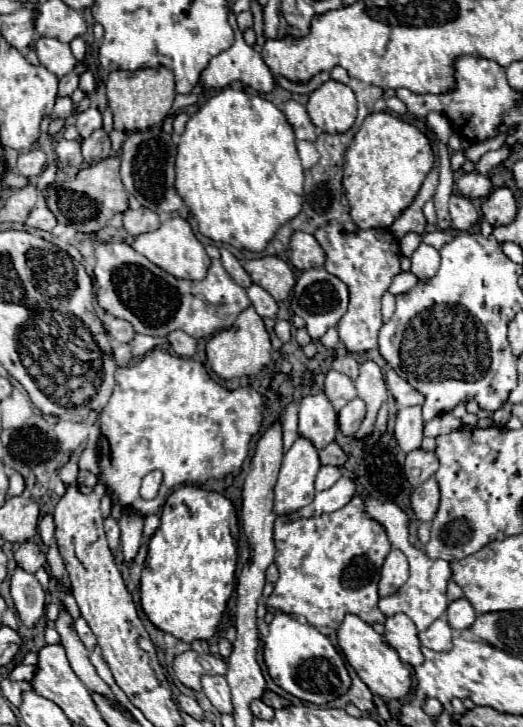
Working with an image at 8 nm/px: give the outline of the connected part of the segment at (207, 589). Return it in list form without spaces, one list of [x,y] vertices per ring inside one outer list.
[[[182,485],[172,491],[162,507],[160,527],[148,543],[148,557],[140,581],[142,609],[160,631],[172,633],[176,639],[186,643],[192,643],[194,639],[210,639],[216,633],[226,601],[236,588],[238,535],[237,511],[230,499],[196,485]]]

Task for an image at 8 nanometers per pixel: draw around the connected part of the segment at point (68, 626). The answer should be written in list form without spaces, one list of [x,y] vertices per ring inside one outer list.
[[[66,609],[60,611],[60,617],[56,621],[56,631],[60,633],[62,637],[62,647],[66,651],[66,657],[74,669],[74,673],[80,677],[80,681],[90,689],[90,691],[96,691],[96,693],[102,693],[102,695],[108,695],[108,697],[114,697],[110,687],[96,675],[96,669],[92,667],[90,659],[88,659],[88,651],[86,647],[80,643],[80,639],[76,637],[76,631],[72,629],[72,617],[68,615]]]

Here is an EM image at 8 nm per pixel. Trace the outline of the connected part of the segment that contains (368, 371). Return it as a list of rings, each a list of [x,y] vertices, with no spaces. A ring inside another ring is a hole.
[[[366,361],[360,365],[360,375],[356,379],[356,391],[358,391],[358,397],[368,407],[366,419],[362,421],[362,427],[358,429],[358,435],[356,435],[362,439],[362,437],[370,435],[370,431],[374,429],[376,413],[378,413],[380,405],[388,399],[388,389],[384,383],[382,369],[374,361]]]

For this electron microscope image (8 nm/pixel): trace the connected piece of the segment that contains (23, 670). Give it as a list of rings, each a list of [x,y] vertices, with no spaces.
[[[28,665],[28,667],[14,667],[8,675],[8,679],[12,681],[28,681],[30,675],[34,673],[34,665]]]

